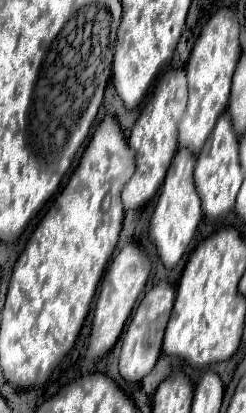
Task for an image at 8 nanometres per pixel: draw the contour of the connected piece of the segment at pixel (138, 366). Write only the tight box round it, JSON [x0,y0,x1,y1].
[119,281,175,383]

